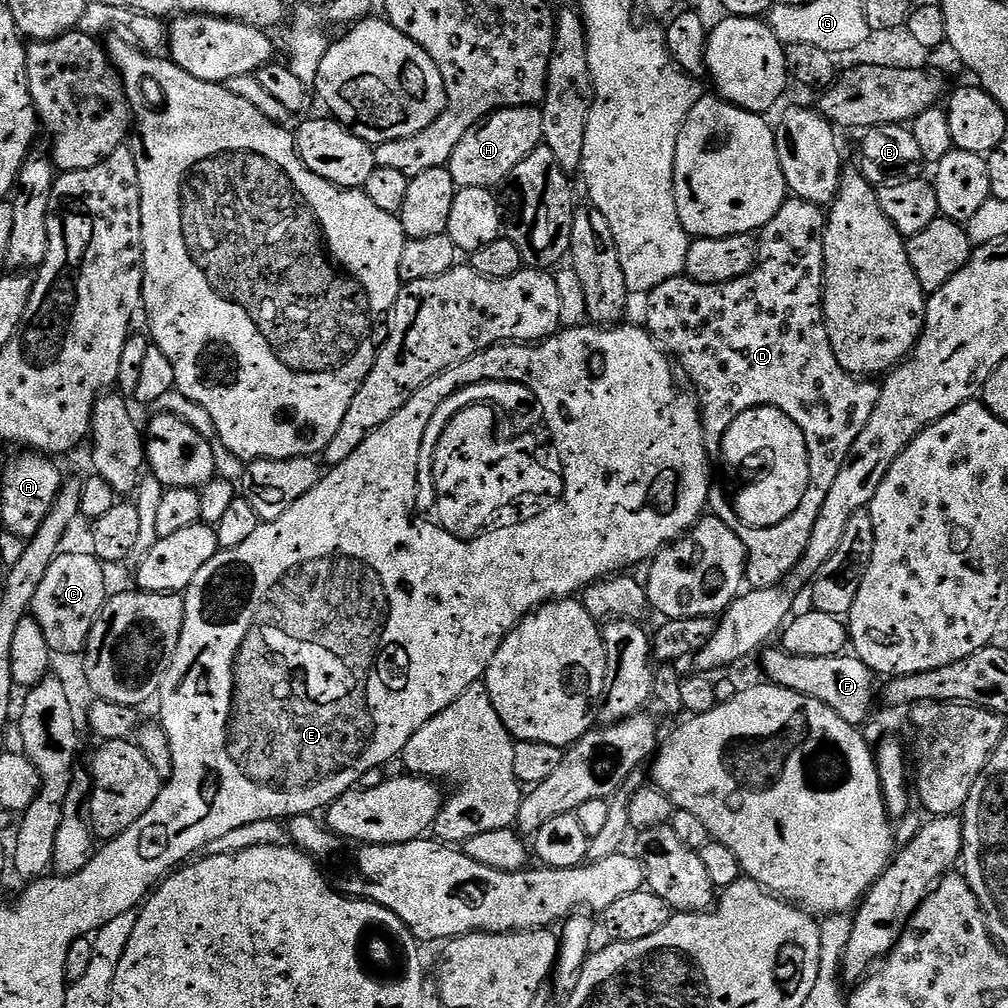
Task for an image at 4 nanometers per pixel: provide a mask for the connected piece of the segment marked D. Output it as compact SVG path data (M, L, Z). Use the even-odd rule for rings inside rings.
M799 198L785 199L784 204L768 222L764 228L758 233L758 243L756 246L756 263L745 276L734 278L725 284L699 284L697 280L689 280L687 275L681 274L670 278L666 282L662 282L658 286L654 286L654 290L647 293L646 300L648 305L644 308L644 320L646 331L656 345L668 353L669 357L678 365L679 371L692 379L691 387L694 389L694 395L700 401L700 411L704 421L704 445L708 447L709 453L716 454L720 450L720 438L725 428L730 426L730 422L734 422L734 418L738 418L738 414L747 408L754 406L762 406L769 404L770 406L778 406L778 410L782 410L786 414L790 414L790 418L794 418L794 422L798 422L798 426L802 430L802 434L806 438L806 450L810 458L810 478L812 484L806 486L806 494L802 498L802 502L798 506L798 510L791 512L782 522L778 522L769 528L751 528L749 524L743 524L741 520L733 519L730 524L730 532L733 537L738 539L739 547L743 548L746 557L746 584L749 589L754 588L775 588L787 577L789 572L793 572L796 563L804 557L806 550L806 542L810 542L810 534L814 530L814 522L818 522L818 510L822 510L822 502L826 502L826 494L830 494L830 486L834 486L834 478L838 478L838 470L842 470L844 459L850 454L850 446L854 446L854 442L858 438L858 434L862 434L862 430L866 426L866 422L870 422L870 414L874 410L874 406L880 397L880 388L877 387L871 379L861 378L859 376L851 376L843 366L838 362L838 358L834 354L834 350L830 346L830 338L828 331L824 325L824 222L826 216L822 211L821 205L811 204Z

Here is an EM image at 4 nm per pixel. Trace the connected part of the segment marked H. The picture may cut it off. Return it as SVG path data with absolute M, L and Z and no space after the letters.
M518 104L513 108L498 108L489 112L480 123L476 124L462 138L454 152L450 154L446 165L457 189L486 188L495 189L495 184L503 185L512 175L514 166L522 158L541 147L542 114L540 108L531 104Z

